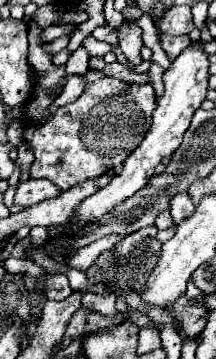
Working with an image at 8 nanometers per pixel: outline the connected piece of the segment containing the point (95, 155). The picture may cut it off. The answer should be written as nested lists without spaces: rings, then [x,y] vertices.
[[[30,19],[28,65],[34,73],[34,89],[24,103],[24,141],[34,151],[30,177],[48,179],[64,191],[80,181],[102,177],[106,171],[112,171],[128,159],[150,129],[152,111],[156,109],[156,93],[150,83],[128,85],[116,77],[100,77],[86,83],[82,95],[74,103],[58,107],[54,115],[46,119],[44,115],[56,97],[56,87],[66,85],[70,75],[66,73],[66,65],[54,65],[54,55],[44,49],[46,41],[42,39],[42,33],[44,27]]]

